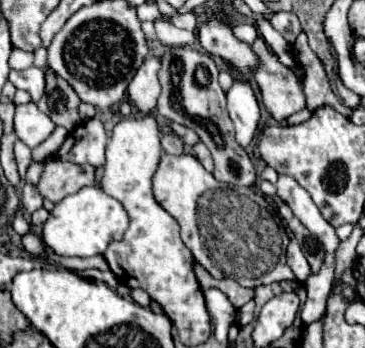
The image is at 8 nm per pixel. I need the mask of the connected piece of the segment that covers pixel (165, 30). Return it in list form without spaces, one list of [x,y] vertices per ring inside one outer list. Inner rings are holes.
[[[161,17],[153,21],[155,25],[155,33],[157,33],[157,39],[163,43],[163,45],[187,45],[187,41],[183,41],[183,31],[173,27],[173,23],[169,21],[163,21]]]

